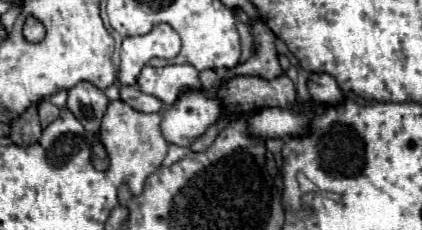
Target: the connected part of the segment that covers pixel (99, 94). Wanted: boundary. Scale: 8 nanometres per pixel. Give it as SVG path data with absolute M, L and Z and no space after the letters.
M80 82L68 90L66 106L72 110L72 114L76 114L86 130L98 132L100 120L108 106L108 98L100 88L92 86L90 82Z

